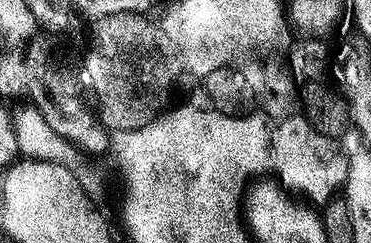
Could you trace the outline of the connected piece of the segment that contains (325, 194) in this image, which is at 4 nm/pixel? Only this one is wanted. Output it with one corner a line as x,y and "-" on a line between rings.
301,114
279,120
272,131
271,161
273,172
278,175
277,182
287,192
304,195
319,205
329,202
348,180
348,158
345,154
336,155
334,146
333,140
313,129

